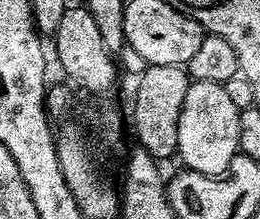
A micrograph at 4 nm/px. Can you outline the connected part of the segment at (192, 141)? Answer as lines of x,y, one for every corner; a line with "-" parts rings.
191,81
184,95
184,108
180,108
177,157
188,170
201,174
224,174
228,164
239,154
240,111
228,97
225,86

